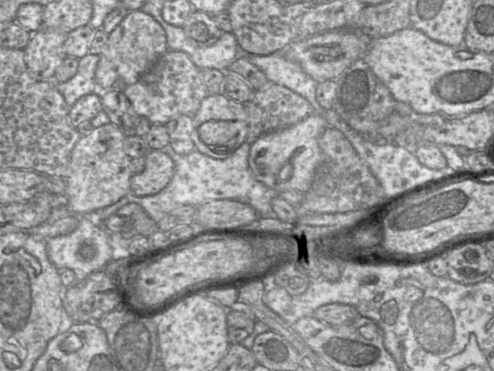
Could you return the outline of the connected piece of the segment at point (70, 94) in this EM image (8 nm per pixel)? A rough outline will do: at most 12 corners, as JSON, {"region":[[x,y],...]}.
{"region":[[100,56],[79,59],[76,74],[55,83],[69,108],[98,93],[95,72]]}

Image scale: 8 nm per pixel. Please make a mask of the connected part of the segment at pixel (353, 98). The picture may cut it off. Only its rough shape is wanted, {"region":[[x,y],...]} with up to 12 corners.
{"region":[[363,57],[336,82],[334,111],[375,144],[393,143],[409,121],[440,127],[395,100]]}

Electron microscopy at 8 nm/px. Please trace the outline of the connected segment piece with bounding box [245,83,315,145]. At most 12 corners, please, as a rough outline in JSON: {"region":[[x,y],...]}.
{"region":[[276,83],[245,106],[246,141],[315,113],[308,100]]}

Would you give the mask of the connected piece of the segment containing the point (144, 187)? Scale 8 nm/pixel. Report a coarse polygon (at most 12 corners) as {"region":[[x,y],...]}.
{"region":[[151,150],[145,169],[131,177],[136,196],[155,195],[171,181],[175,162]]}

